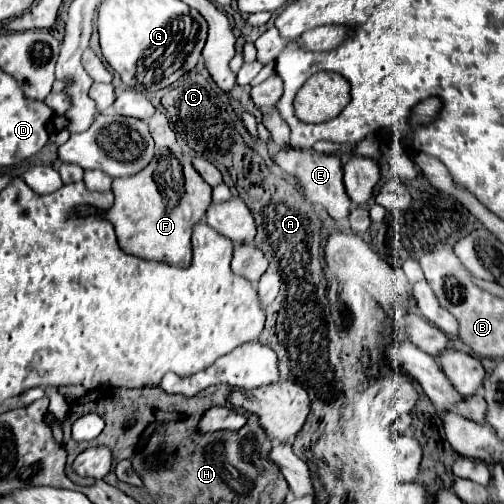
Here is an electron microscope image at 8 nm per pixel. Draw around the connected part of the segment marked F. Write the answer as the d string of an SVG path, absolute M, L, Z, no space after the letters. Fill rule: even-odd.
M157 148L153 162L149 162L139 174L131 178L115 178L115 204L111 210L95 210L81 206L77 214L107 214L115 226L119 244L125 252L159 260L169 266L189 266L191 264L191 230L203 218L209 208L209 184L193 168L187 154L177 150Z

